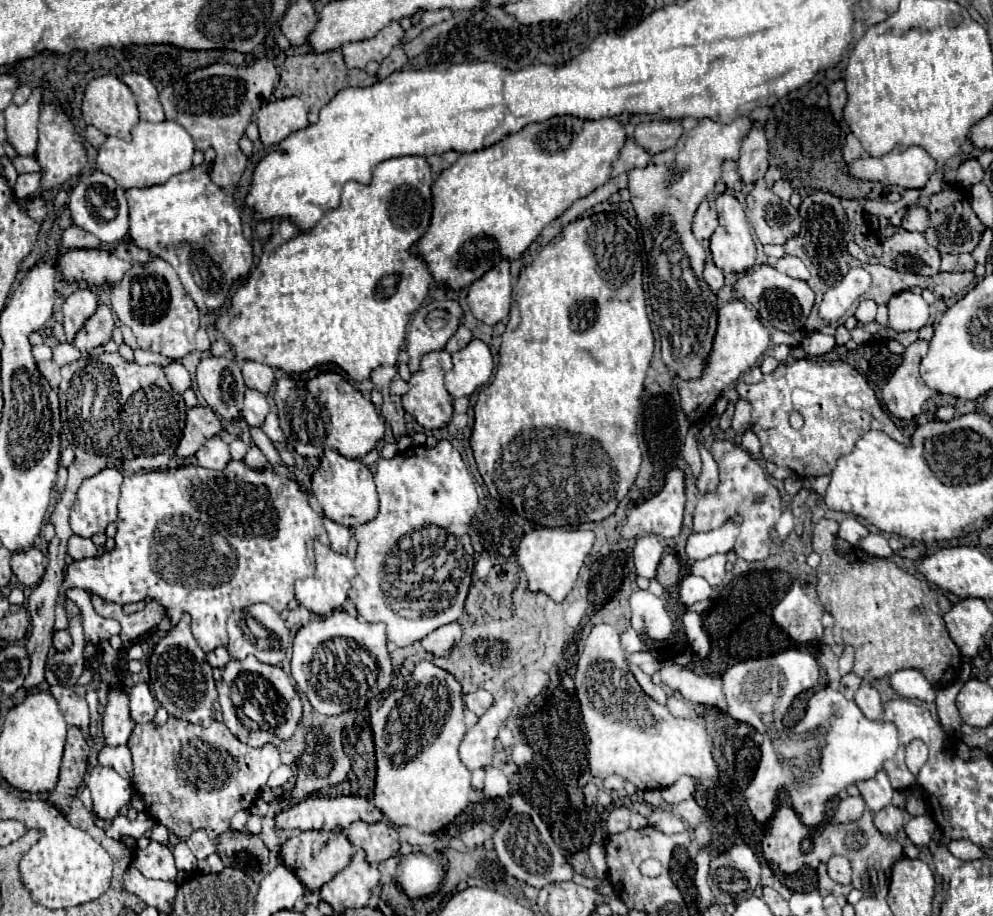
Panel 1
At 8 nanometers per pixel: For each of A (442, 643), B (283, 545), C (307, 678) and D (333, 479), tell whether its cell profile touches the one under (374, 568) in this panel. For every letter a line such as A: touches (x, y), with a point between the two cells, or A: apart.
A: touches (437, 628)
B: apart
C: touches (385, 632)
D: touches (378, 501)

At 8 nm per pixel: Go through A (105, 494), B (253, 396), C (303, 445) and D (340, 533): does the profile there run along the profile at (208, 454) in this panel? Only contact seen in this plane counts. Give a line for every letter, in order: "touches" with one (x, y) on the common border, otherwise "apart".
A: apart
B: apart
C: apart
D: apart

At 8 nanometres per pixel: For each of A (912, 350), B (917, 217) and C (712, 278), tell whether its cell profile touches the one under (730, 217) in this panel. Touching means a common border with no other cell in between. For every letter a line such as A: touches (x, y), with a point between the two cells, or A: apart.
A: apart
B: apart
C: touches (717, 266)

